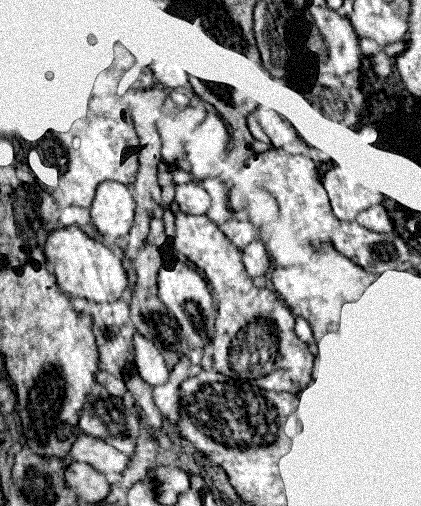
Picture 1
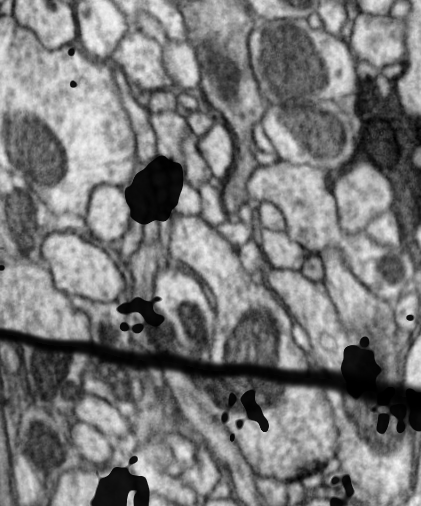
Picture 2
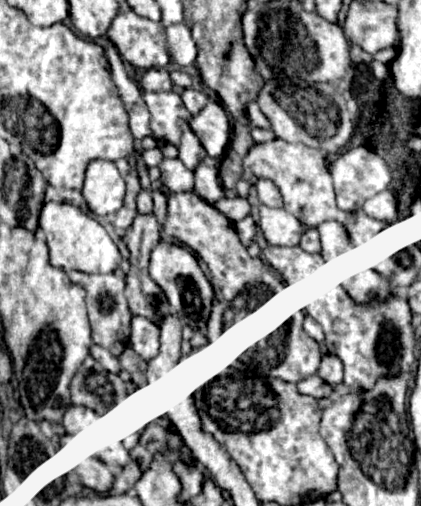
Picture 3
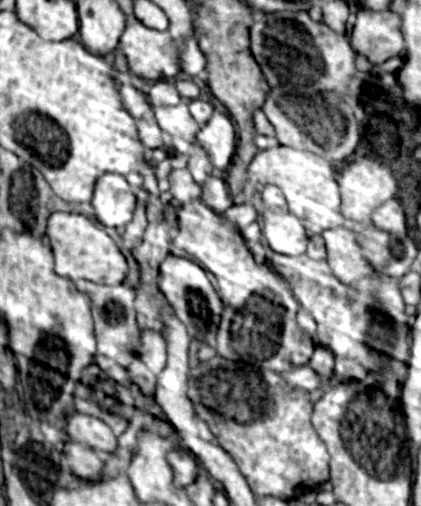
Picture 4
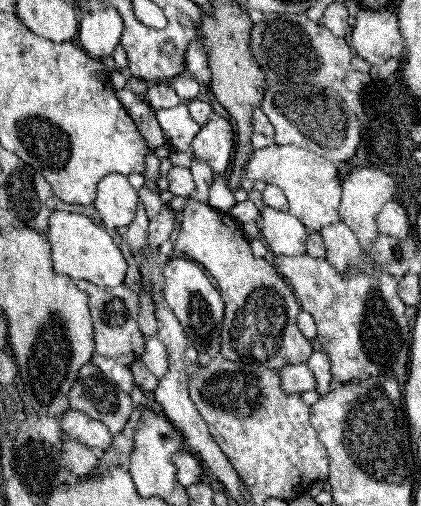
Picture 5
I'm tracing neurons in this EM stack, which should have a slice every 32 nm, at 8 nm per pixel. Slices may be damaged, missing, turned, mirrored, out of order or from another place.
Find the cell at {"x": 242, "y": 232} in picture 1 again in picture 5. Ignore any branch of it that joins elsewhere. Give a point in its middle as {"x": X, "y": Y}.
{"x": 246, "y": 212}

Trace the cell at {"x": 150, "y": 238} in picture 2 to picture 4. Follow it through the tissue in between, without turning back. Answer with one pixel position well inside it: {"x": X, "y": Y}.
{"x": 155, "y": 212}

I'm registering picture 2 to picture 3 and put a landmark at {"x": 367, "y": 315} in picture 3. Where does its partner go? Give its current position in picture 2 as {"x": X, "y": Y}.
{"x": 354, "y": 332}

